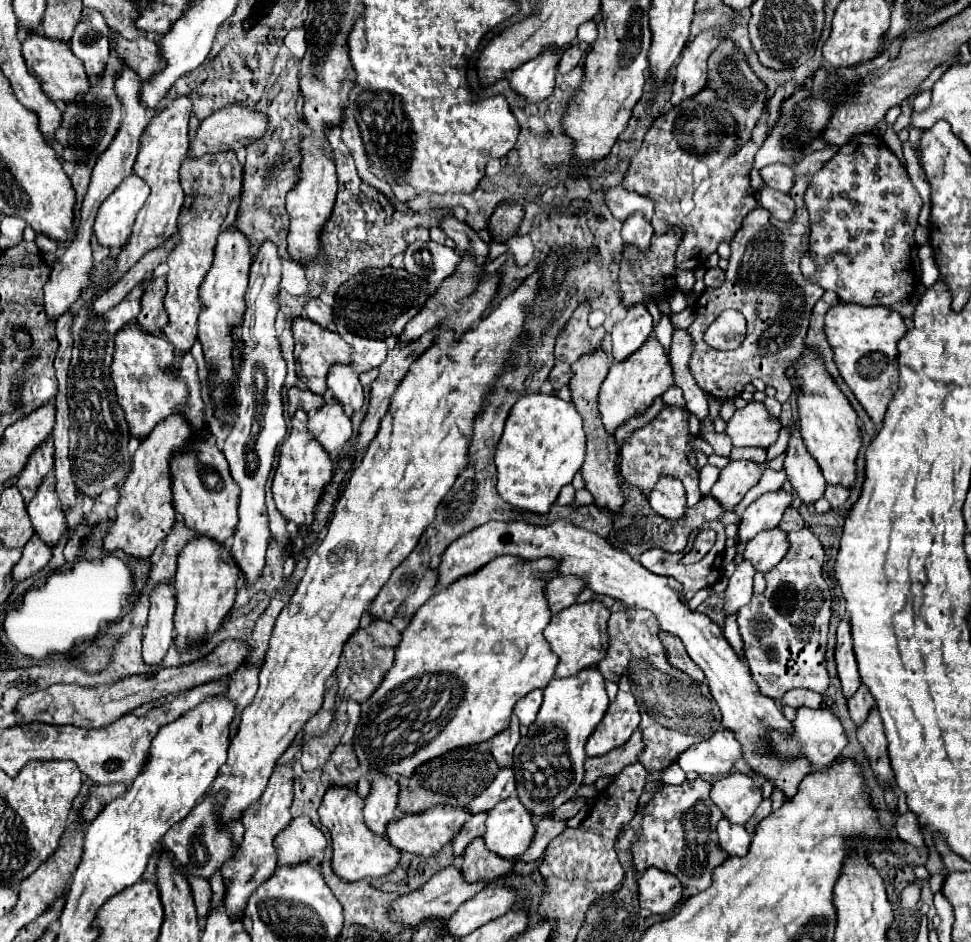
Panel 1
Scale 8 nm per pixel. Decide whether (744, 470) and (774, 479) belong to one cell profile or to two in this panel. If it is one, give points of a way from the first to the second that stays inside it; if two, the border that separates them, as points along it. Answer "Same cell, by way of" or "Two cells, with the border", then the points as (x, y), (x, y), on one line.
Two cells, with the border (733, 510), (733, 508), (740, 504), (740, 501), (744, 500), (746, 493), (758, 484), (762, 474), (769, 468)

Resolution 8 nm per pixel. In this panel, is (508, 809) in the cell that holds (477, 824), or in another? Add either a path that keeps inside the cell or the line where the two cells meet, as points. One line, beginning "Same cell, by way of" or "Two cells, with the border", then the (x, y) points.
Two cells, with the border (484, 836), (489, 811)

